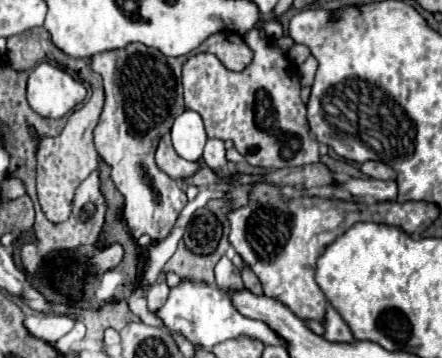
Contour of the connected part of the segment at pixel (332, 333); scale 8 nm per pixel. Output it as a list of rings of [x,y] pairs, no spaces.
[[[327,304],[323,328],[325,328],[325,334],[323,334],[325,340],[331,340],[331,342],[353,342],[353,334],[349,330],[349,326],[335,312],[335,308],[331,308],[331,304]]]

